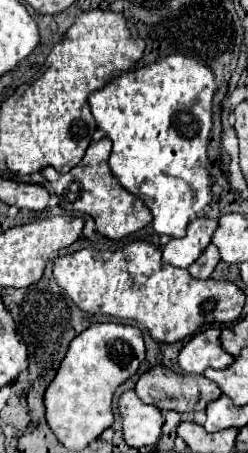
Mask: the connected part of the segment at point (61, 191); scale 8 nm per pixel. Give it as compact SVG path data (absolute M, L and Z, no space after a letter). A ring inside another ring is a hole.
M102 138L88 146L82 162L76 168L72 168L68 174L60 174L54 168L44 168L42 174L52 184L54 194L60 198L62 210L78 210L78 212L90 214L102 236L106 236L110 240L120 240L120 238L126 238L126 236L138 232L140 228L148 226L152 222L152 214L148 212L148 206L144 206L144 202L140 198L136 198L134 194L124 190L116 182L116 178L110 174L112 172L108 166L110 150L112 150L112 140Z

